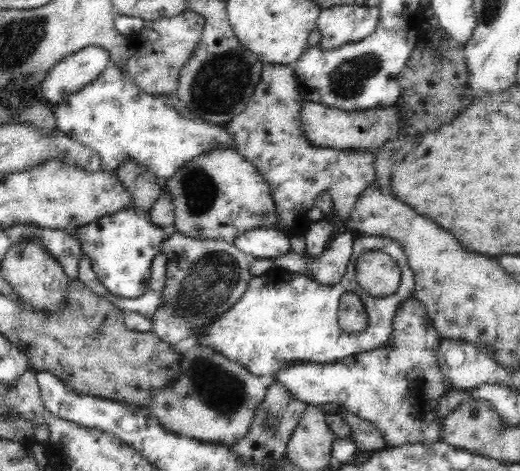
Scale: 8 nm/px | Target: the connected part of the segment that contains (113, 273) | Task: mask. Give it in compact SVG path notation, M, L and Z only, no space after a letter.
M132 209L117 211L88 225L76 227L74 234L80 240L82 257L90 256L92 269L102 285L110 293L124 299L136 299L148 289L152 259L162 252L160 247L167 235L162 228L152 224L148 217L142 219Z

